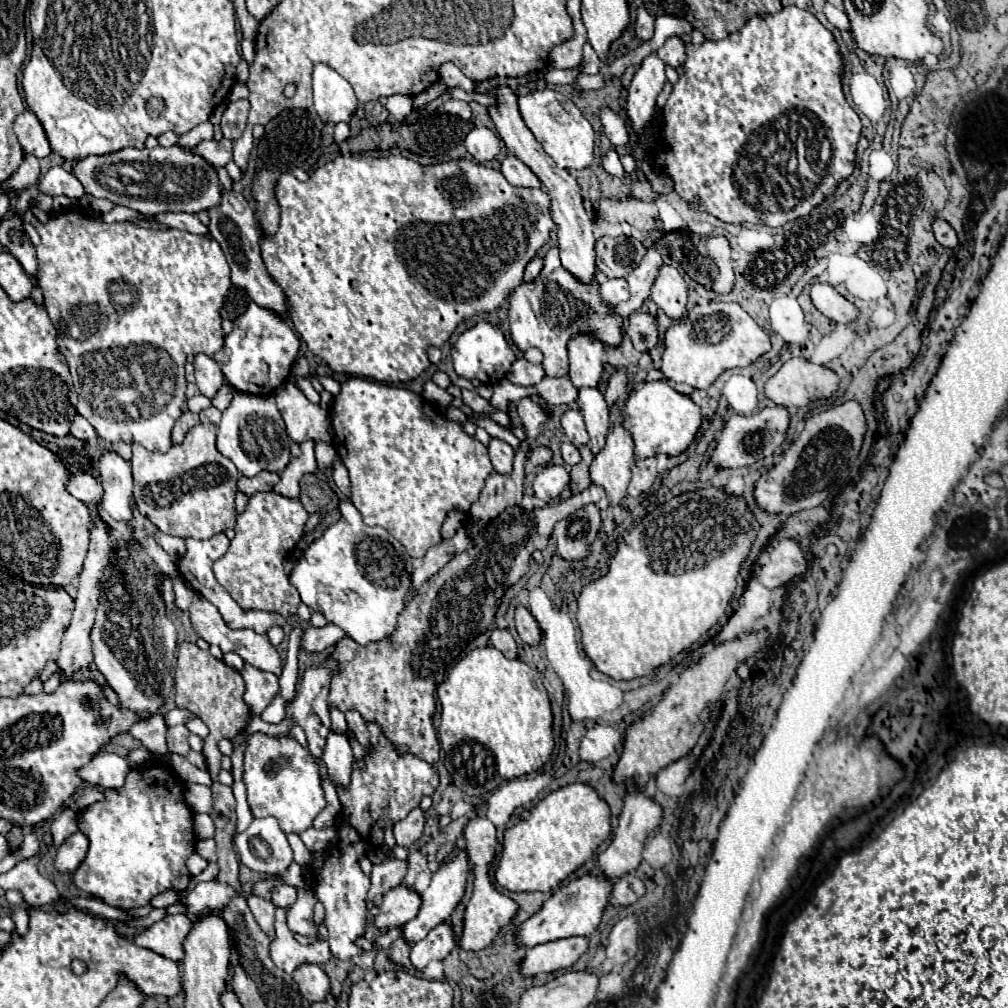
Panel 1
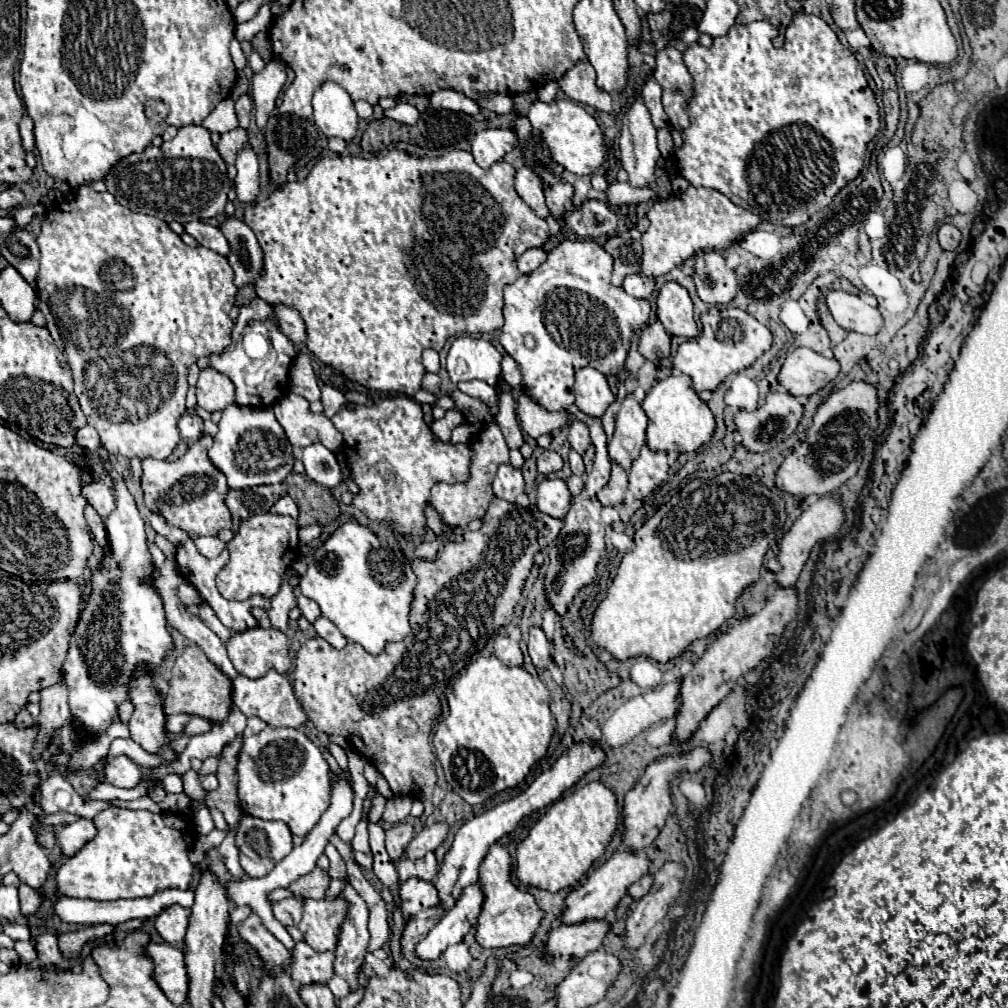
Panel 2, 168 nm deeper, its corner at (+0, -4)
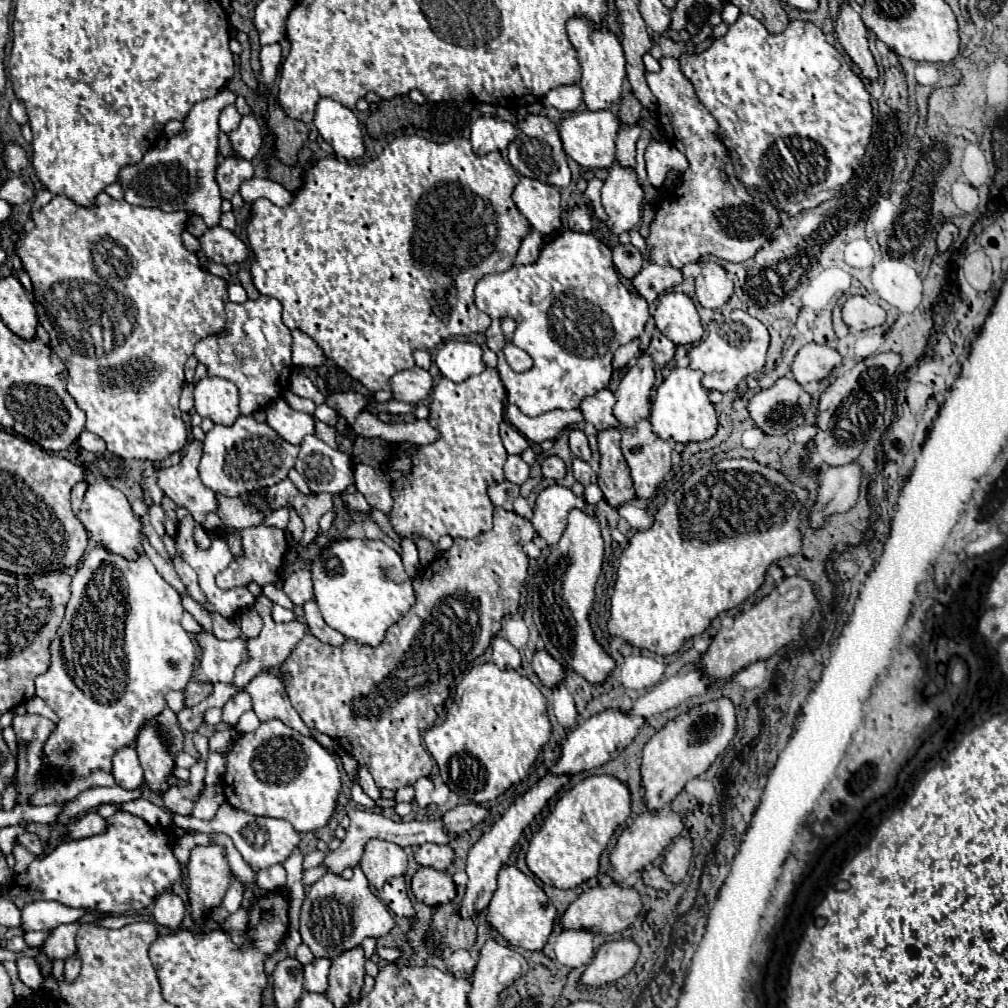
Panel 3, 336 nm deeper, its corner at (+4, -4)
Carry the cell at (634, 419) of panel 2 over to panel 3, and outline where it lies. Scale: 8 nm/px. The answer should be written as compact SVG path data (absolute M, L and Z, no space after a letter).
M642 352L636 358L636 364L622 376L614 406L614 416L618 418L620 426L634 426L638 420L648 418L650 412L650 392L656 382L654 374L654 360L648 352Z

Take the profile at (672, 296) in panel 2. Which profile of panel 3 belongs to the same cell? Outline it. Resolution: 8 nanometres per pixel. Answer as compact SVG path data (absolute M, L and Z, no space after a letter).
M670 292L660 296L654 320L656 328L680 346L698 342L704 334L698 310L684 292Z

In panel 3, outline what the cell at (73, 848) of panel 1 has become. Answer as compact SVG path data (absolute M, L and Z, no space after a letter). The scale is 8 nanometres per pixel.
M94 810L92 812L86 812L82 814L80 818L72 820L68 824L68 832L70 832L70 838L88 838L88 836L96 836L100 832L104 832L106 828L106 818L102 818L100 814L96 814Z

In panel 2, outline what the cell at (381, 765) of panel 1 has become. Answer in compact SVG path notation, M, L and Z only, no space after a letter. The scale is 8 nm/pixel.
M346 884L340 896L348 900L348 916L344 918L344 924L340 924L334 972L350 984L350 990L356 990L358 974L360 974L360 968L368 950L368 940L370 940L368 906L360 898L360 894L352 888L352 884Z

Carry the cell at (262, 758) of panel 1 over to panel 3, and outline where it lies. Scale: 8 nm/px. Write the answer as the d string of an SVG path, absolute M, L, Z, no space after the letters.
M282 720L262 722L256 732L240 734L232 748L228 750L228 764L224 774L224 794L226 800L248 814L272 816L288 820L296 832L314 832L326 826L336 812L338 794L342 792L342 780L336 760L324 750L314 738L302 736L300 732L288 728Z

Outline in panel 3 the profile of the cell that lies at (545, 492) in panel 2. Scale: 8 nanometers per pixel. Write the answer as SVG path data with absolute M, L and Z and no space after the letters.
M554 484L538 494L532 526L550 548L556 546L560 536L564 534L564 528L568 524L568 512L572 508L584 508L584 500L574 496L570 488Z

